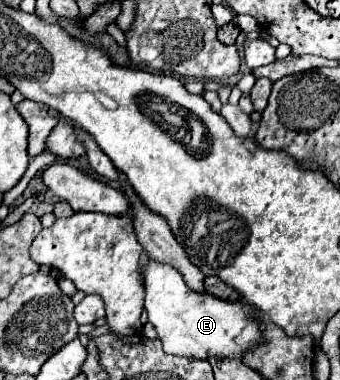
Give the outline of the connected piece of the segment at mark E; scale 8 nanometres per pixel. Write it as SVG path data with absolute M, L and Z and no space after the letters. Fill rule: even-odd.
M142 255L140 271L144 277L144 309L148 321L156 327L164 351L196 359L210 357L242 357L250 347L262 343L258 325L254 323L254 307L242 301L224 301L214 295L200 295L186 287L182 275L170 265L158 265L152 273L152 259Z

